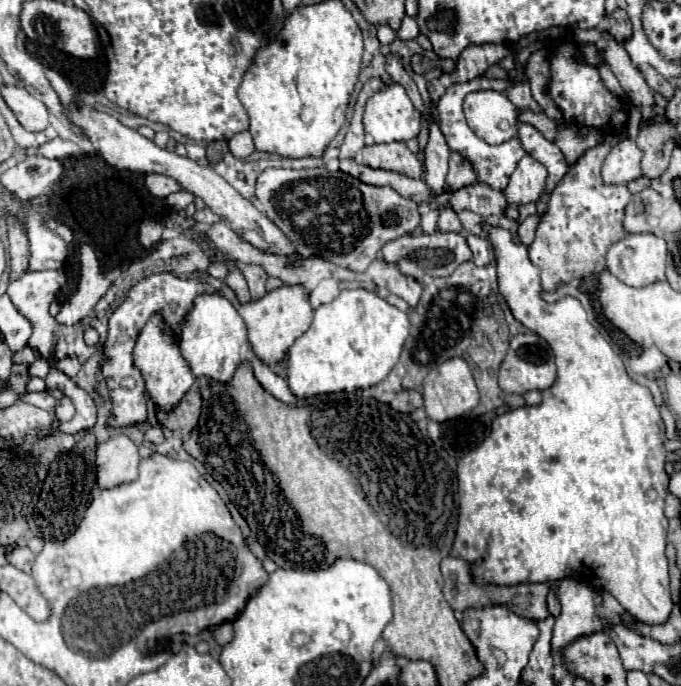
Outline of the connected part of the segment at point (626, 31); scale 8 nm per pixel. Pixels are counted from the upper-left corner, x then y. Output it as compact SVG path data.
M616 8L614 12L608 14L606 18L606 30L618 40L618 42L624 42L632 36L632 24L630 24L630 18L628 14L622 10L622 8Z

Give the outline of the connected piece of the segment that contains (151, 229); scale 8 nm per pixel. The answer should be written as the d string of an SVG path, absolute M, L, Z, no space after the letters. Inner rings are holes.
M144 220L142 224L140 224L140 230L138 230L138 234L140 234L140 244L142 246L152 246L152 244L156 244L160 238L162 238L162 224L160 222L156 222L156 220Z

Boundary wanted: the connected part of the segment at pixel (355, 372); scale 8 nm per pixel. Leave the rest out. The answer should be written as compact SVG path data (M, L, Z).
M364 288L342 290L340 296L328 304L322 304L314 312L310 328L294 342L288 350L288 386L296 398L310 398L330 392L352 392L360 388L370 388L382 382L400 358L404 340L408 336L410 322L406 312L390 306L378 294Z

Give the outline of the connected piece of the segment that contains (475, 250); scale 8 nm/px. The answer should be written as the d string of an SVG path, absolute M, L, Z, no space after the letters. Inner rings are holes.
M466 234L464 238L466 238L466 244L472 250L472 262L476 266L486 266L490 262L490 248L488 248L488 244L476 234Z

